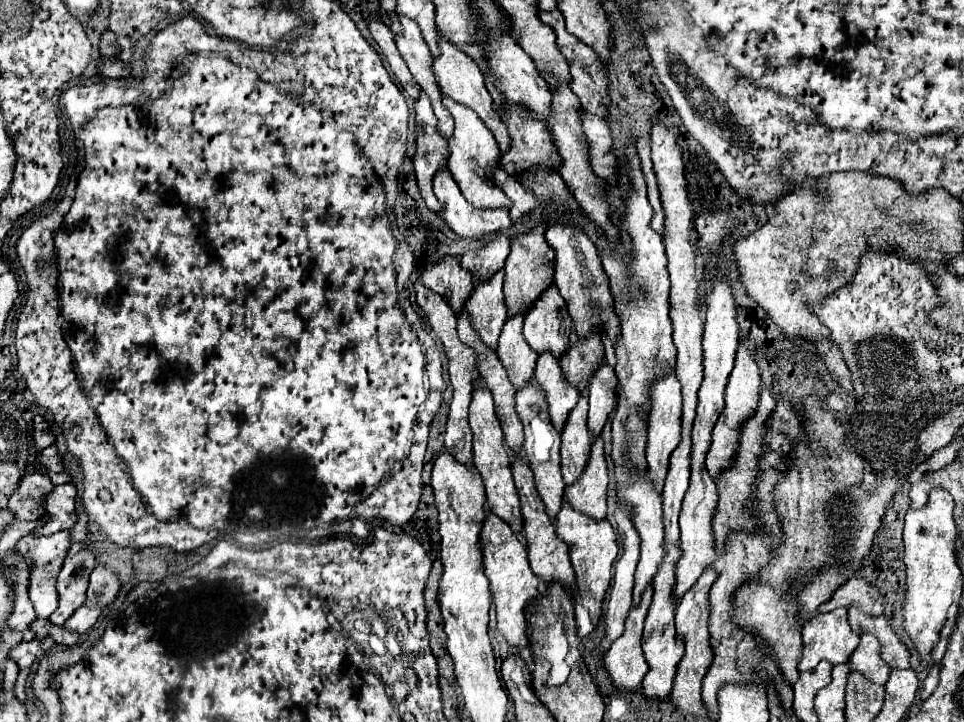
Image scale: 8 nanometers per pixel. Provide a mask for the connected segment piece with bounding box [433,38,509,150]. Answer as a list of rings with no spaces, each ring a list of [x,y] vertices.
[[[441,38],[441,46],[439,46],[441,54],[433,58],[433,72],[439,78],[439,86],[445,94],[449,94],[449,98],[453,98],[455,102],[461,102],[463,106],[469,106],[483,122],[485,126],[489,126],[491,134],[495,136],[499,150],[509,150],[509,132],[505,130],[505,124],[501,122],[499,114],[493,110],[493,98],[485,86],[485,76],[481,76],[479,66],[473,62],[473,58],[469,58],[467,54],[463,54],[461,50],[457,50],[447,38]]]

